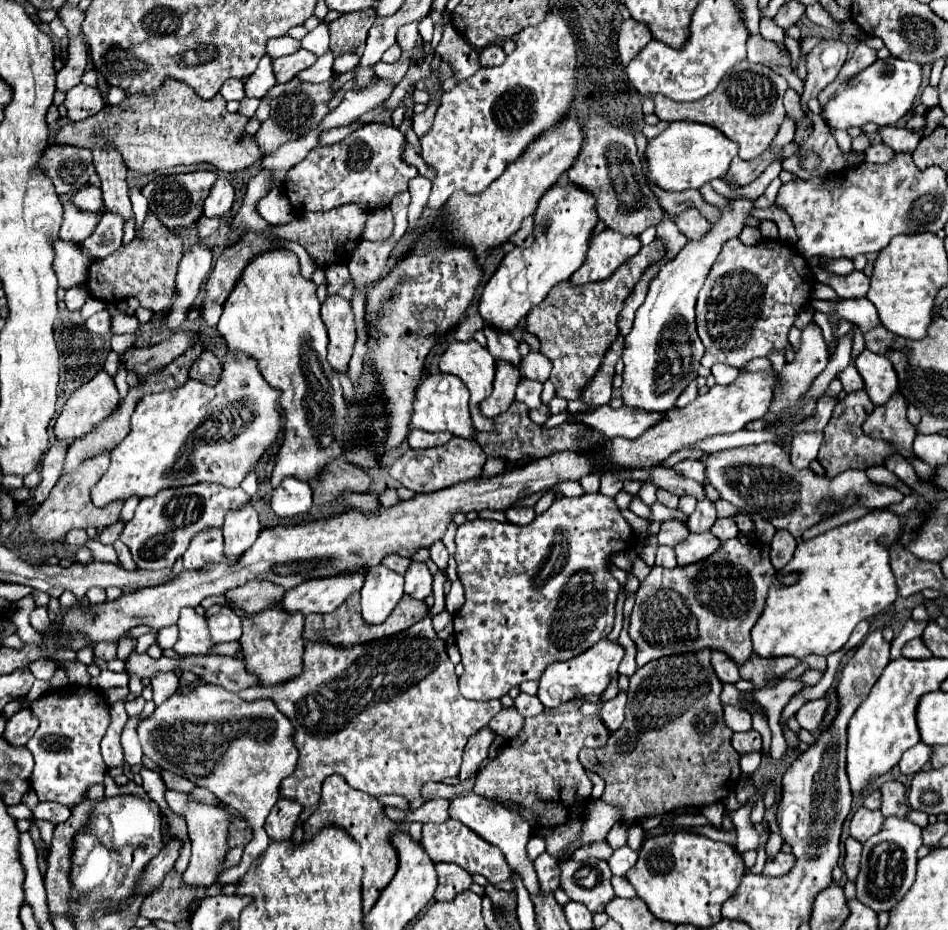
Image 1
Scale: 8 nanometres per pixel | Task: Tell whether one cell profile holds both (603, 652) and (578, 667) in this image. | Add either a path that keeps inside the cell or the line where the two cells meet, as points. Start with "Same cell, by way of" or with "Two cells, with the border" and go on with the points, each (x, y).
Same cell, by way of (591, 657)

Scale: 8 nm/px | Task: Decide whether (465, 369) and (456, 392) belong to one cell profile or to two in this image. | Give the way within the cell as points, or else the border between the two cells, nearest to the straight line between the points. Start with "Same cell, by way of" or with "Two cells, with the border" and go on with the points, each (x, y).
Two cells, with the border (442, 373), (456, 375), (469, 389), (469, 410), (477, 432)

